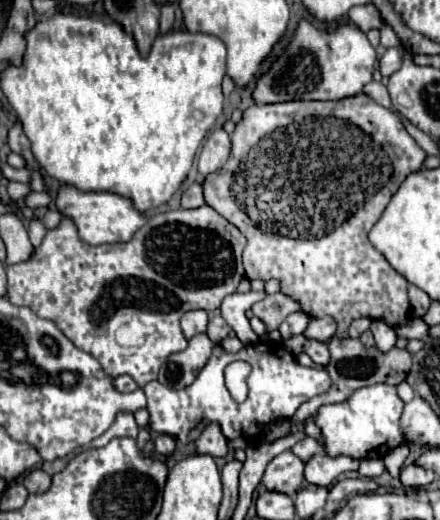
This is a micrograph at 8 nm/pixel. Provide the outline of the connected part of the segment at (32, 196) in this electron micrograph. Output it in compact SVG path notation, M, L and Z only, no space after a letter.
M31 191L24 198L25 205L31 209L35 209L42 206L47 206L47 193L46 192L34 192Z

